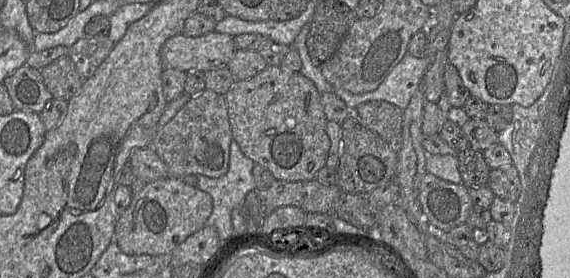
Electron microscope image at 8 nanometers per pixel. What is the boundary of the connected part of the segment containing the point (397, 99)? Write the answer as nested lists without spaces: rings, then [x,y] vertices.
[[[407,52],[375,90],[353,94],[341,88],[333,88],[333,92],[351,111],[369,101],[386,101],[403,111],[418,89],[429,66],[430,60],[427,57],[416,58]]]

